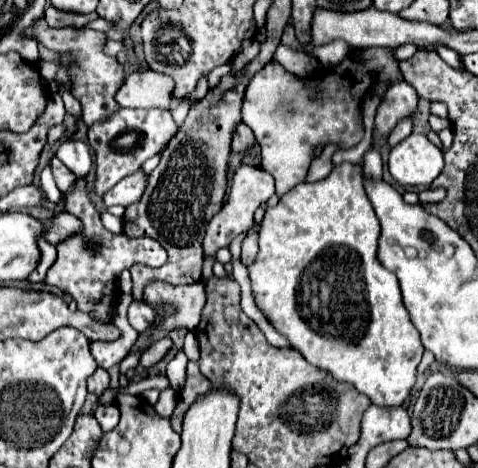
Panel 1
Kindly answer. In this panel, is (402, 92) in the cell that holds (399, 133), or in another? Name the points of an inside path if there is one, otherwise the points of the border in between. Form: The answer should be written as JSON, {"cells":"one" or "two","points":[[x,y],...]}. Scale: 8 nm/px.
{"cells":"two","points":[[388,137],[392,133],[392,130],[394,130],[394,128],[398,125],[398,122],[401,122],[406,118],[411,118]]}

